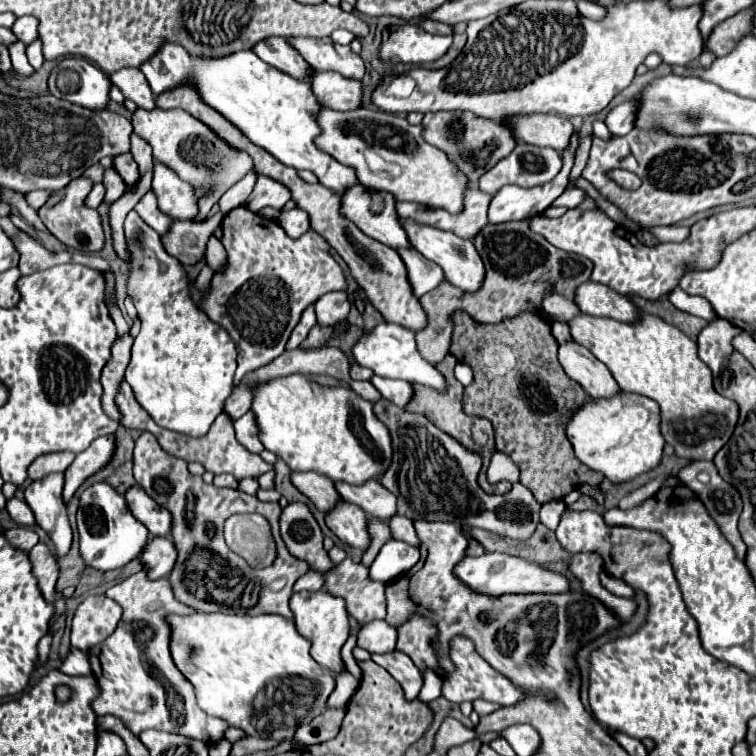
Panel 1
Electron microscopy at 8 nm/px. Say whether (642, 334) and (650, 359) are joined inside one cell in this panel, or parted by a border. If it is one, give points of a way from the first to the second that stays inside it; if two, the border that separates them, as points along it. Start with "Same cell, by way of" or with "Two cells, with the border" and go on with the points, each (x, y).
Same cell, by way of (652, 345)

